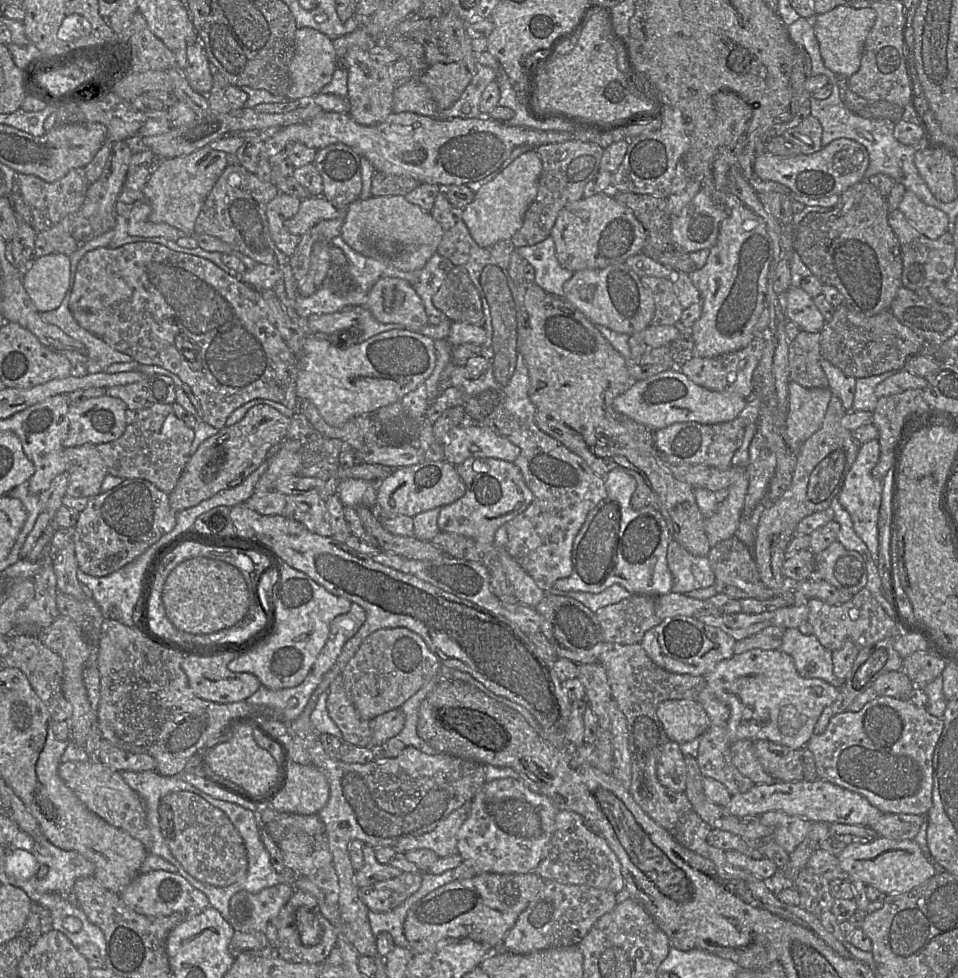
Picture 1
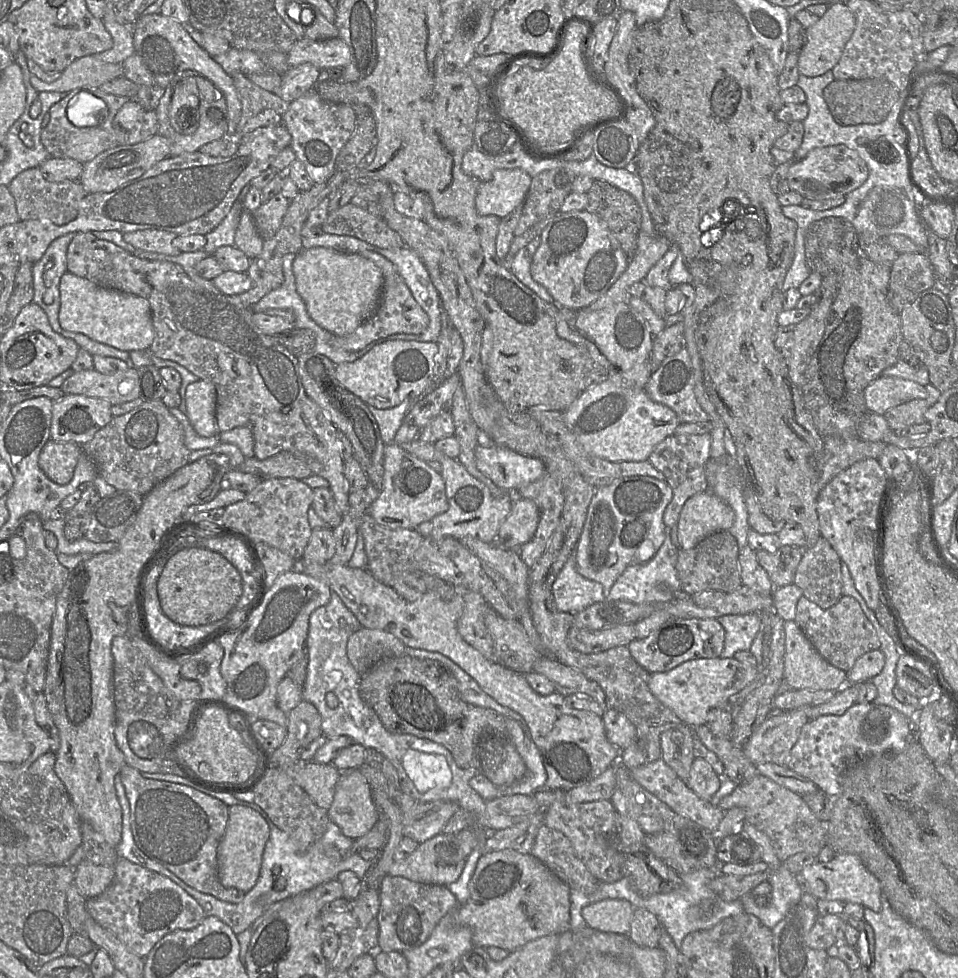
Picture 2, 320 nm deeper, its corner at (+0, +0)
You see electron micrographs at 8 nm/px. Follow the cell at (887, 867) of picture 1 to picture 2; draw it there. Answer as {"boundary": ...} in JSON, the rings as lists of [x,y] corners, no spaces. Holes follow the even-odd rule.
{"boundary":[[[836,854],[828,862],[815,861],[804,867],[799,876],[799,884],[805,886],[805,892],[817,900],[838,900],[845,903],[852,902],[870,908],[875,912],[881,910],[881,885],[878,879],[864,866],[861,859],[854,854]]]}

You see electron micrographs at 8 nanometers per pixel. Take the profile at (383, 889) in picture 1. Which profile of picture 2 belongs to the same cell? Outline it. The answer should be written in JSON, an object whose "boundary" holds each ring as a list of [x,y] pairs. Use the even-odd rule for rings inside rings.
{"boundary":[[[387,875],[379,887],[378,951],[403,952],[421,946],[427,941],[440,920],[458,901],[447,885],[424,884],[401,876]]]}

